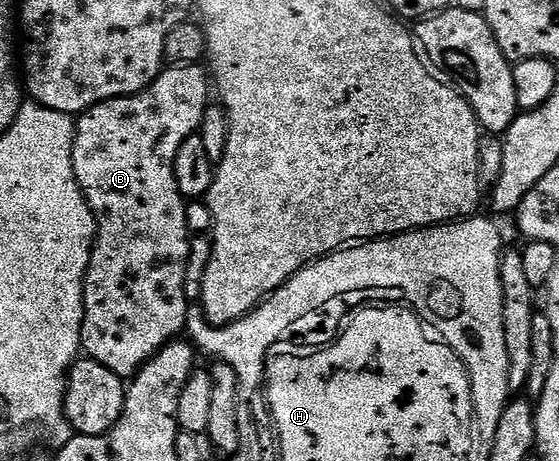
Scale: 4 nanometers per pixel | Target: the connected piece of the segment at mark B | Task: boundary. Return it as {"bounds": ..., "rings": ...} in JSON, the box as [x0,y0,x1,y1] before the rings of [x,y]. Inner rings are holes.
{"bounds":[74,66,212,381],"rings":[[[167,66],[162,74],[156,77],[154,84],[145,87],[138,95],[127,95],[124,99],[109,99],[103,103],[97,103],[96,106],[83,111],[76,119],[74,128],[74,172],[76,173],[76,181],[82,190],[82,196],[86,198],[86,204],[90,206],[90,212],[94,215],[96,228],[94,252],[90,255],[90,264],[86,270],[86,284],[84,285],[82,351],[89,358],[100,361],[100,365],[104,365],[104,369],[112,369],[112,373],[116,373],[124,381],[137,375],[139,369],[156,352],[163,351],[169,343],[175,342],[186,330],[188,304],[184,293],[184,281],[186,280],[186,266],[190,260],[192,232],[186,223],[187,200],[182,196],[180,189],[176,185],[174,162],[176,161],[176,153],[180,153],[180,145],[184,145],[184,141],[188,141],[188,137],[195,134],[201,125],[208,106],[206,98],[209,95],[212,95],[212,83],[207,72],[201,66]]]}

